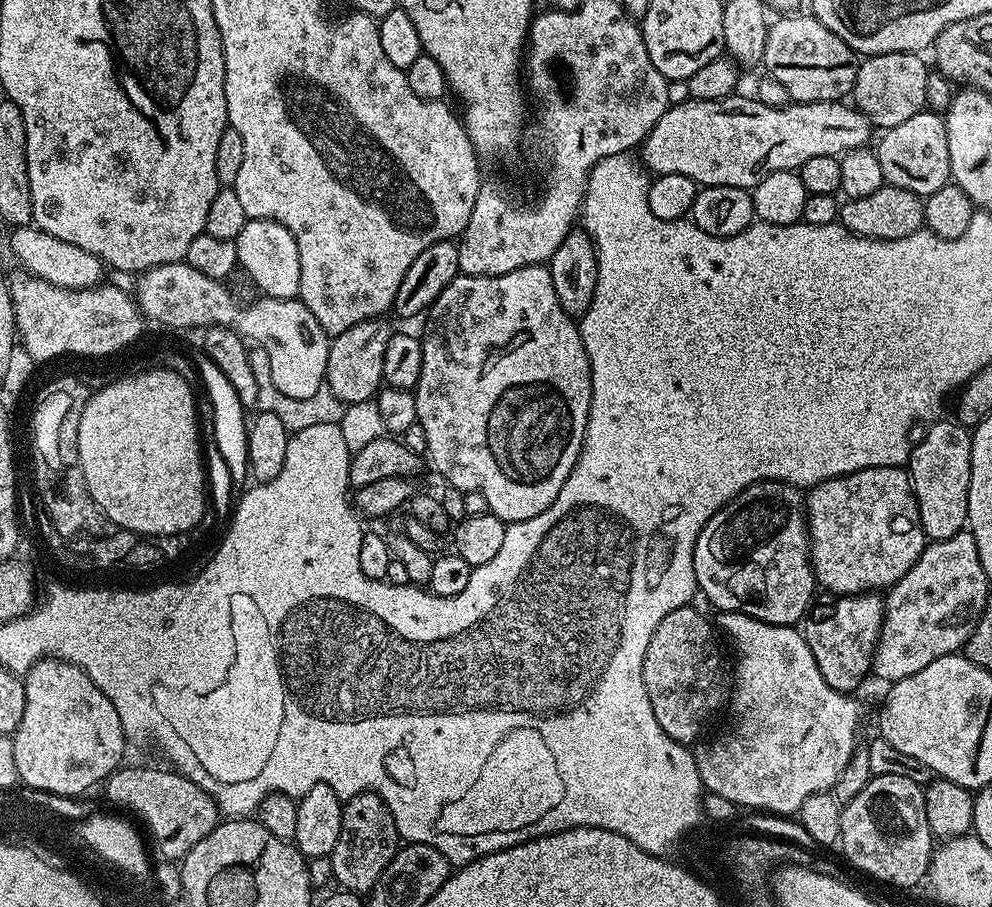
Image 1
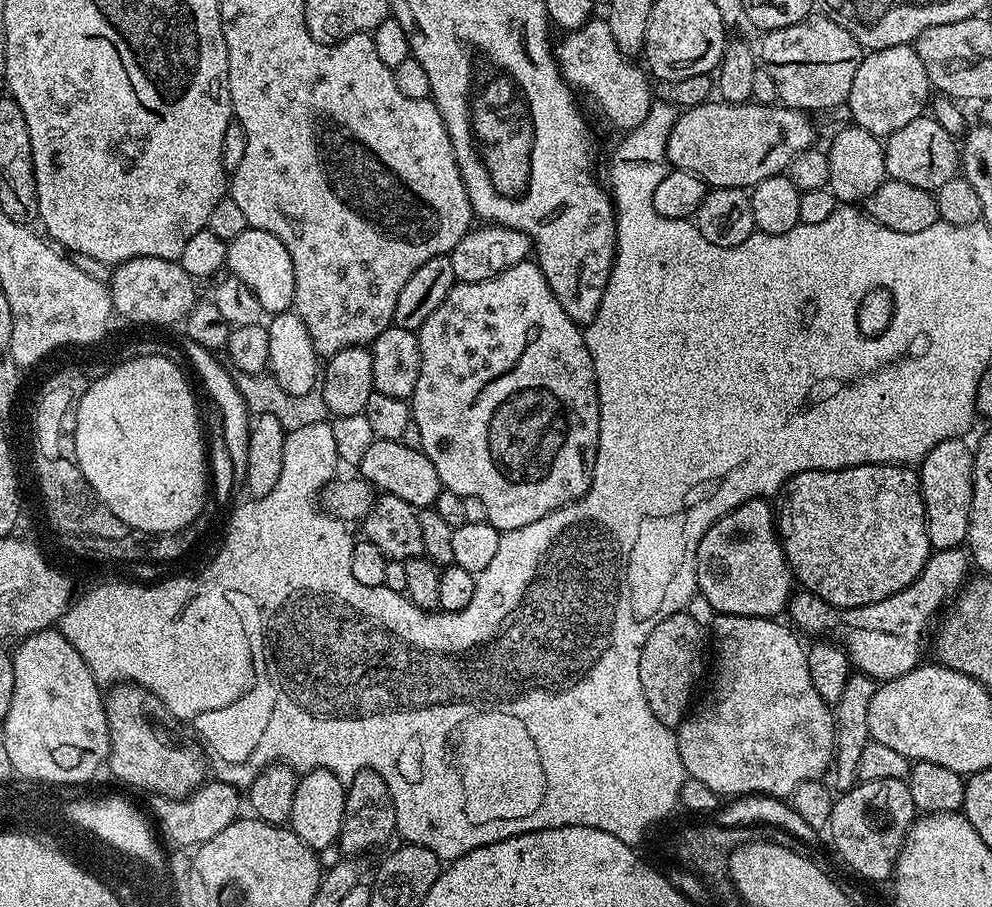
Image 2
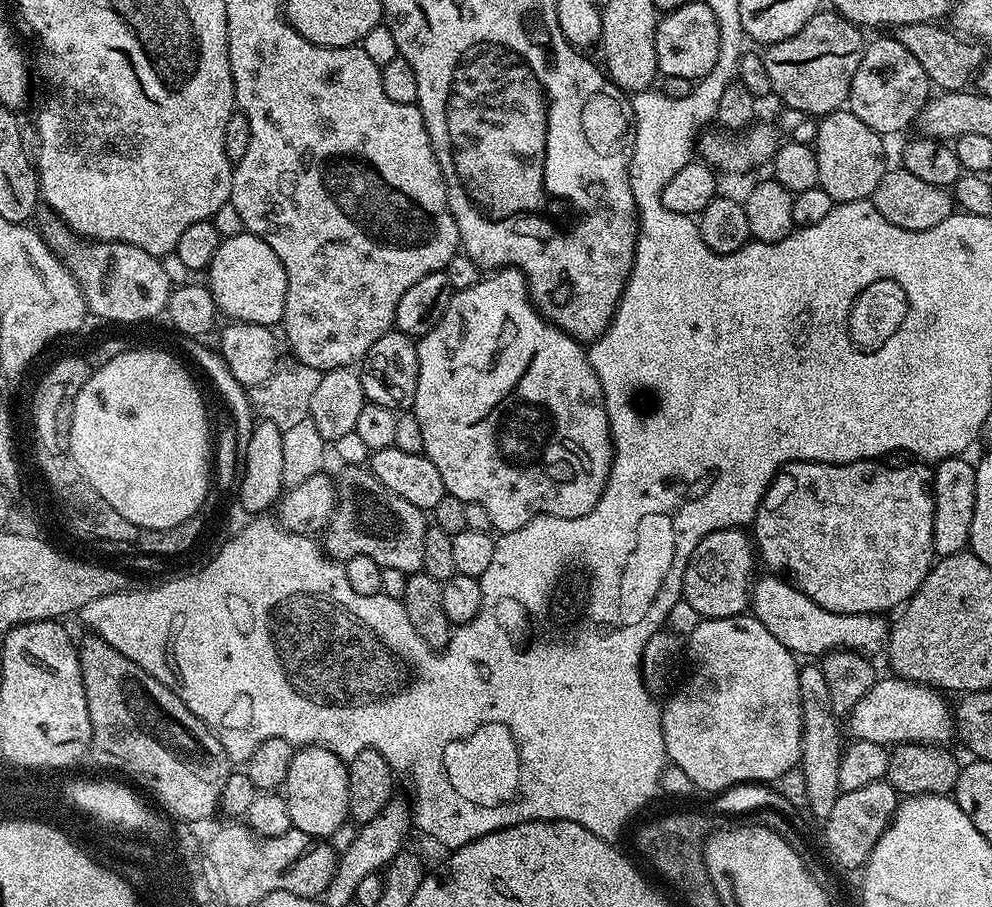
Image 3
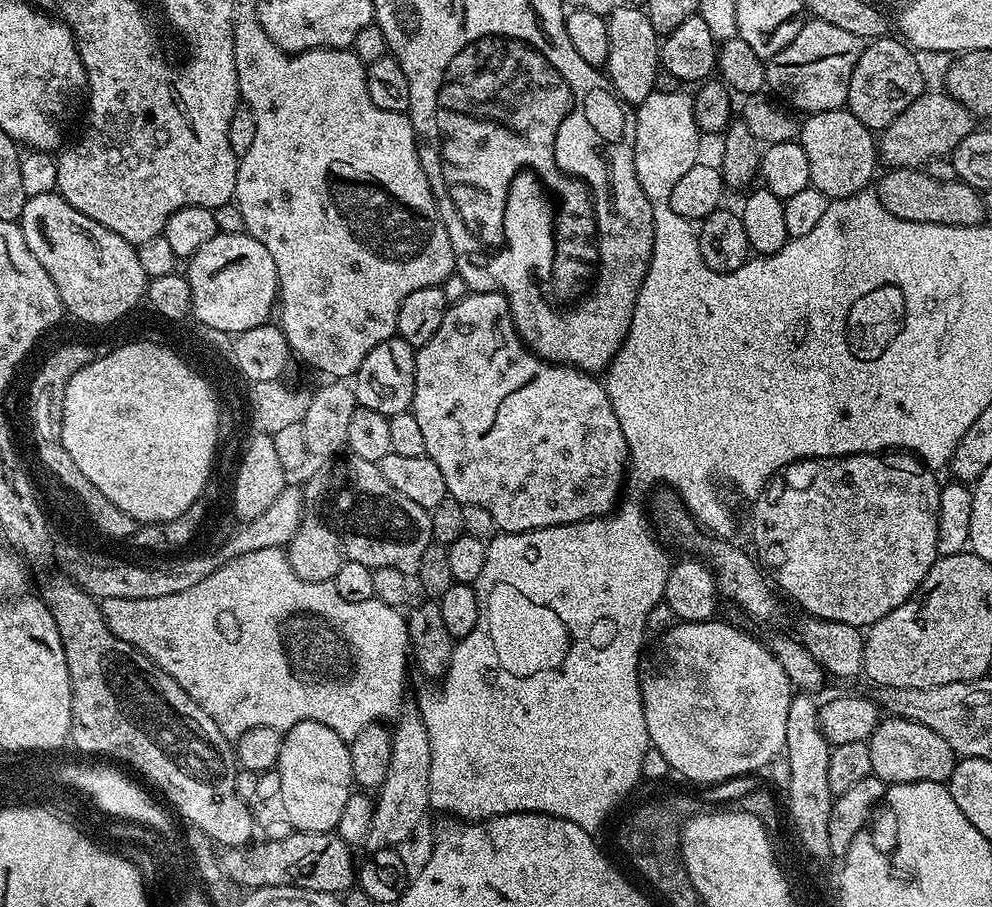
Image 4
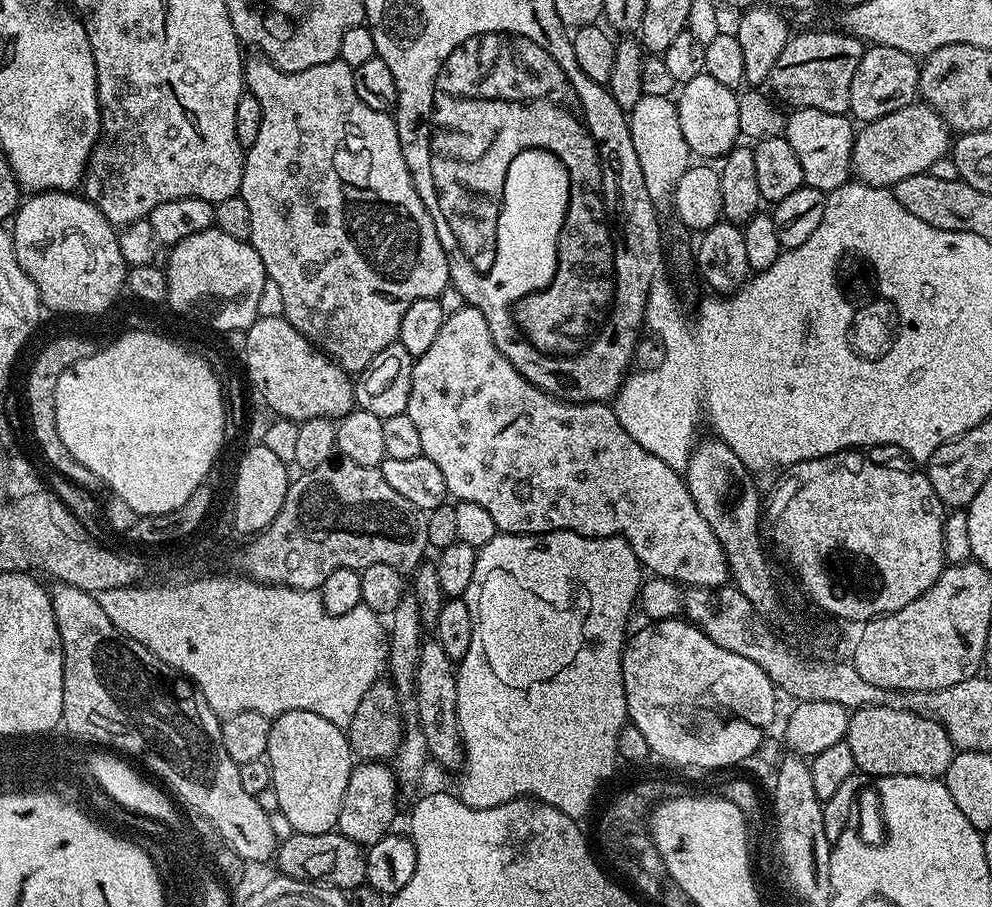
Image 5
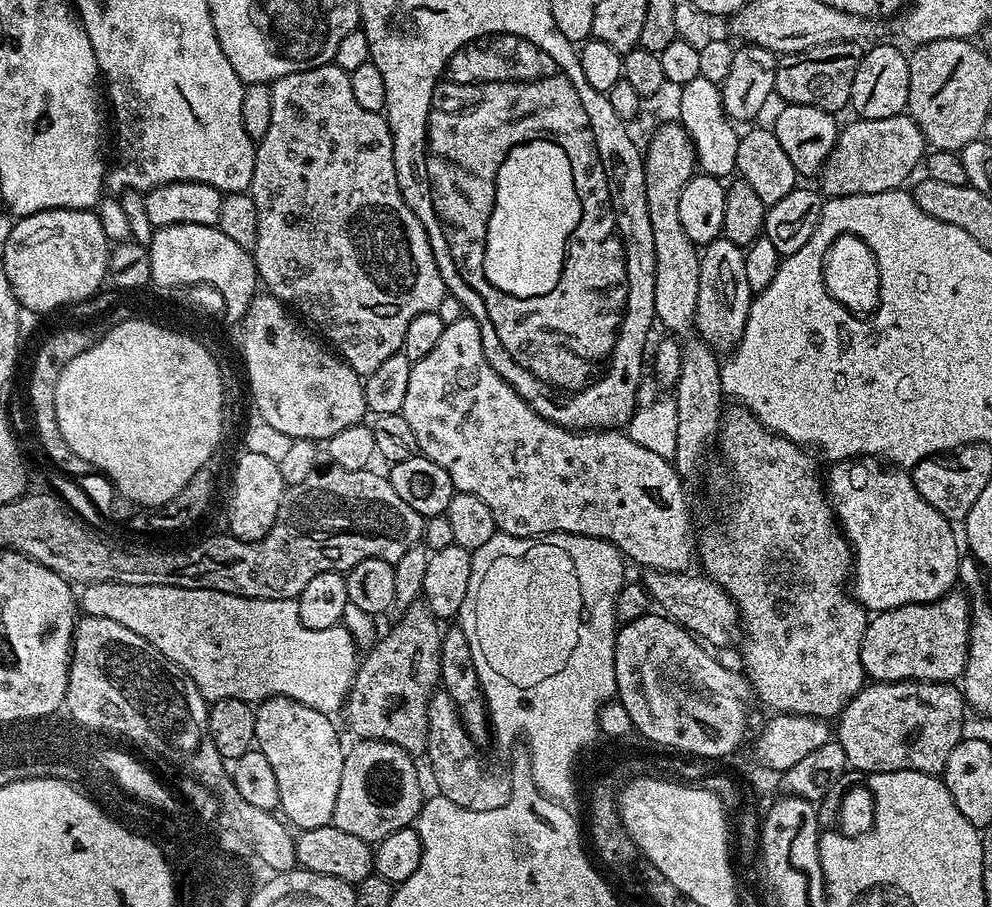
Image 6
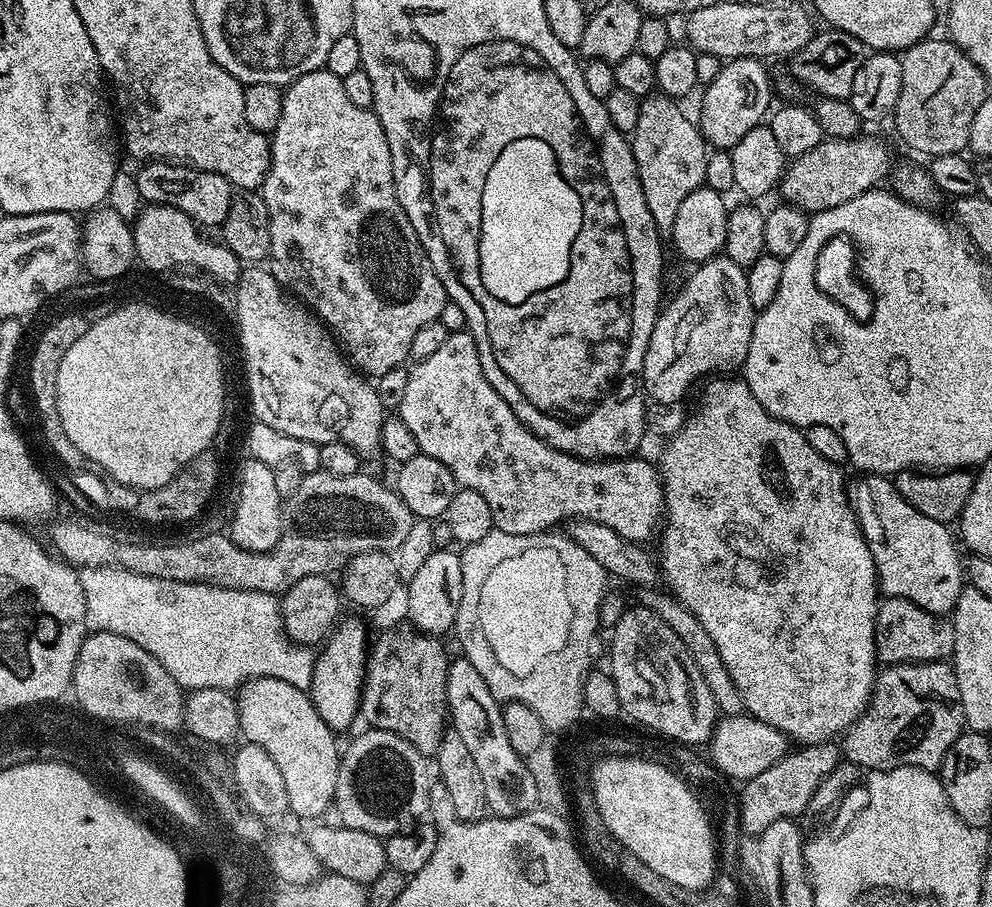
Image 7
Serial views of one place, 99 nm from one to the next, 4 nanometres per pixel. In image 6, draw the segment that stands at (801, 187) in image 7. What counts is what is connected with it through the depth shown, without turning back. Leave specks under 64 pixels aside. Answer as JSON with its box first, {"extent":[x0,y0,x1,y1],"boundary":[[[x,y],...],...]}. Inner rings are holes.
{"extent":[818,114,926,197],"boundary":[[[901,114],[890,118],[852,118],[836,134],[834,150],[826,158],[818,173],[819,187],[825,197],[853,196],[854,194],[882,194],[895,192],[908,180],[915,168],[921,167],[926,155],[922,130],[911,116]]]}

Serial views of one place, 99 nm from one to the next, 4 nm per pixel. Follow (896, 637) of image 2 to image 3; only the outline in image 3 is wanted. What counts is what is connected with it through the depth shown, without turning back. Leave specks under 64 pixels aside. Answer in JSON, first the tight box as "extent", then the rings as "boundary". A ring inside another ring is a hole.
{"extent":[750,574,890,658],"boundary":[[[775,574],[755,577],[750,593],[750,612],[758,622],[762,622],[762,626],[766,626],[766,630],[770,630],[770,634],[774,634],[774,638],[778,638],[778,642],[782,642],[782,646],[786,646],[786,650],[800,658],[820,658],[838,648],[873,654],[888,643],[890,624],[883,615],[870,612],[834,614]]]}

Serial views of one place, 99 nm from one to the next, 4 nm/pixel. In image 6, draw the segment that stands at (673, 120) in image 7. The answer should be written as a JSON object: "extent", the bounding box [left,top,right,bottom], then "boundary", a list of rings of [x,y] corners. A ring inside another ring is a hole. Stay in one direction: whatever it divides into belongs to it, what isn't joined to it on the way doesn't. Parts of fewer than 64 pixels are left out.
{"extent":[643,122,700,333],"boundary":[[[679,122],[664,124],[648,140],[648,149],[643,149],[644,181],[646,182],[646,210],[650,214],[650,230],[654,233],[654,310],[656,320],[665,328],[665,333],[692,332],[696,322],[698,306],[698,274],[700,273],[700,252],[697,244],[686,234],[678,214],[678,198],[682,198],[682,190],[692,176],[697,175],[695,146],[691,136]]]}

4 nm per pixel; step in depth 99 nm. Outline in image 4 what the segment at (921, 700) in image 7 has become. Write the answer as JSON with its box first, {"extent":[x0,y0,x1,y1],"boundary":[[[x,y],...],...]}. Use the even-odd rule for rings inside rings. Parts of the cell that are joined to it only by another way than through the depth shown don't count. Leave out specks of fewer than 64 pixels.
{"extent":[866,716,958,786],"boundary":[[[897,716],[881,719],[866,743],[870,750],[872,775],[877,776],[886,786],[906,782],[945,783],[958,759],[956,752],[950,750],[950,742],[946,742],[946,738],[934,734],[934,730],[918,722],[910,722]]]}

